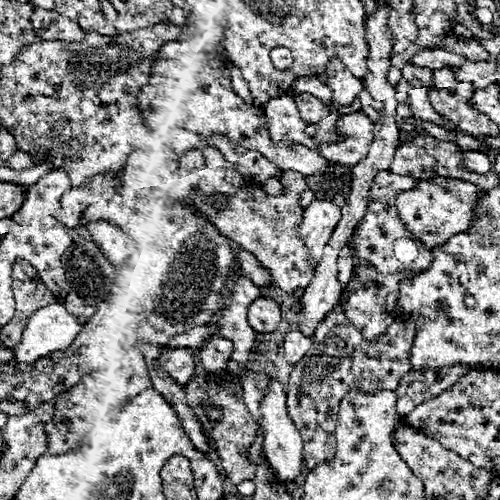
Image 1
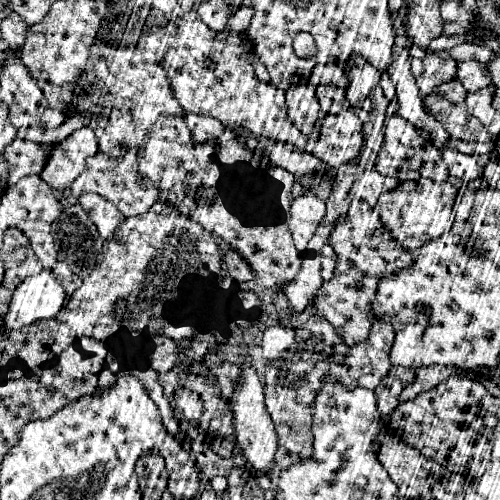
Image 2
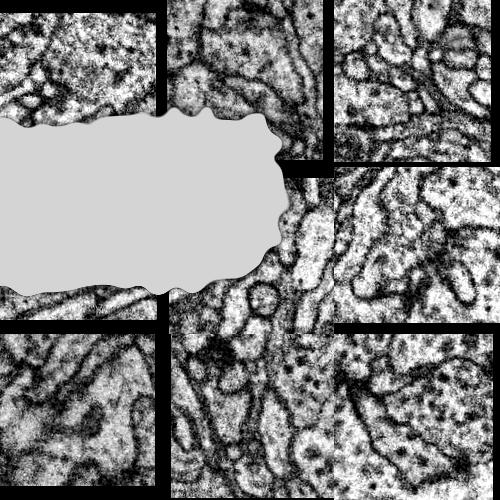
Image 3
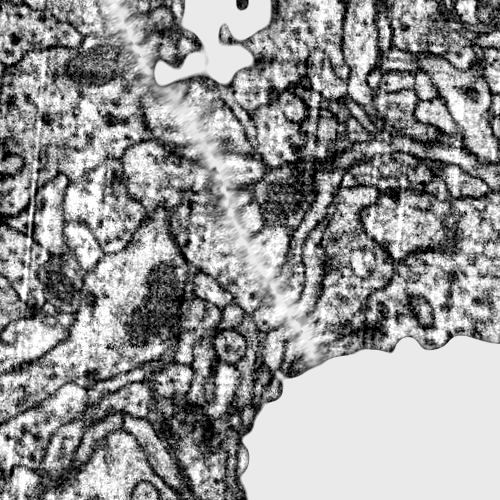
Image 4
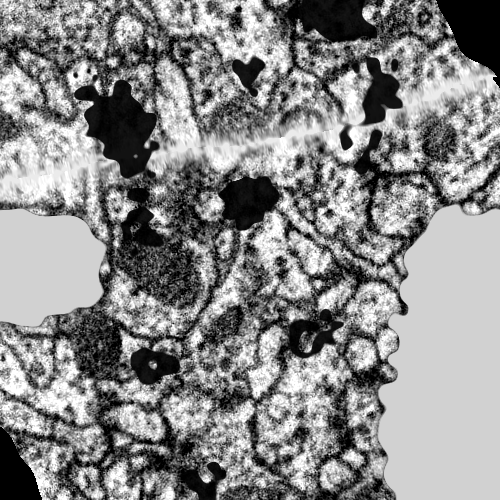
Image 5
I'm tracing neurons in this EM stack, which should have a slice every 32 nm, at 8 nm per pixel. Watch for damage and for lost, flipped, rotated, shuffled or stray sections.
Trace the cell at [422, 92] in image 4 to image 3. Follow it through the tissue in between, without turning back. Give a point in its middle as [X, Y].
[486, 68]

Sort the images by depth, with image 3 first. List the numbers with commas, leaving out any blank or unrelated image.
3, 4, 1, 2, 5

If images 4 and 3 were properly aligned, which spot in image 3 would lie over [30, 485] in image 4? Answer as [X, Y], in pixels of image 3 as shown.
[34, 383]

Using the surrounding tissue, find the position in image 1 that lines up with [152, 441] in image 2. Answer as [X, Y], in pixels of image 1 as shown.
[177, 449]

